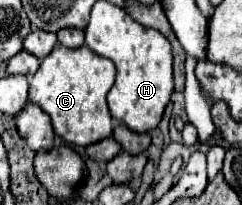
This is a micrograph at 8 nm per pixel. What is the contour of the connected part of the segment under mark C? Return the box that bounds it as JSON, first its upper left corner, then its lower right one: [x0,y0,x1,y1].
[30,46,116,146]

